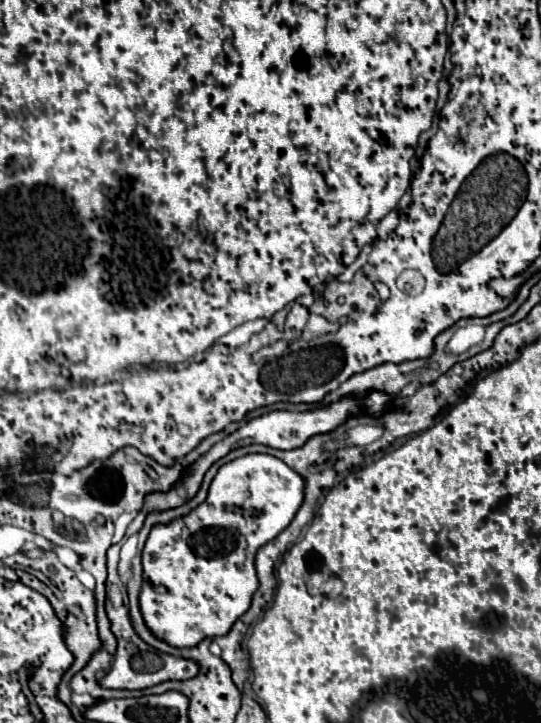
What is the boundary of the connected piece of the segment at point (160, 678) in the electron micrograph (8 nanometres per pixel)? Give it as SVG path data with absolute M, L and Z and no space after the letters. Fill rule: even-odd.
M120 543L112 545L108 549L108 581L106 585L120 585L122 593L124 593L124 605L122 607L114 607L110 603L110 599L106 601L106 613L108 619L112 621L112 631L118 639L118 649L116 649L116 659L112 663L112 669L100 679L102 687L108 689L148 689L154 685L160 685L164 681L186 681L190 677L196 677L200 671L200 665L196 661L190 659L182 659L182 657L174 657L168 653L160 653L156 649L152 649L150 645L146 645L138 633L134 633L134 629L130 629L130 609L128 609L128 597L126 597L126 587L118 577L118 555L120 555Z

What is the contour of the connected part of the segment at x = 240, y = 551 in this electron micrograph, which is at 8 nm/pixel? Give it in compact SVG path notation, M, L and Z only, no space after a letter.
M246 455L218 469L202 505L182 519L156 525L142 551L144 583L140 591L140 611L152 633L172 647L194 647L204 637L226 635L234 621L250 609L252 595L258 591L254 567L258 549L290 525L304 501L304 487L302 475L294 473L284 461L272 455Z

